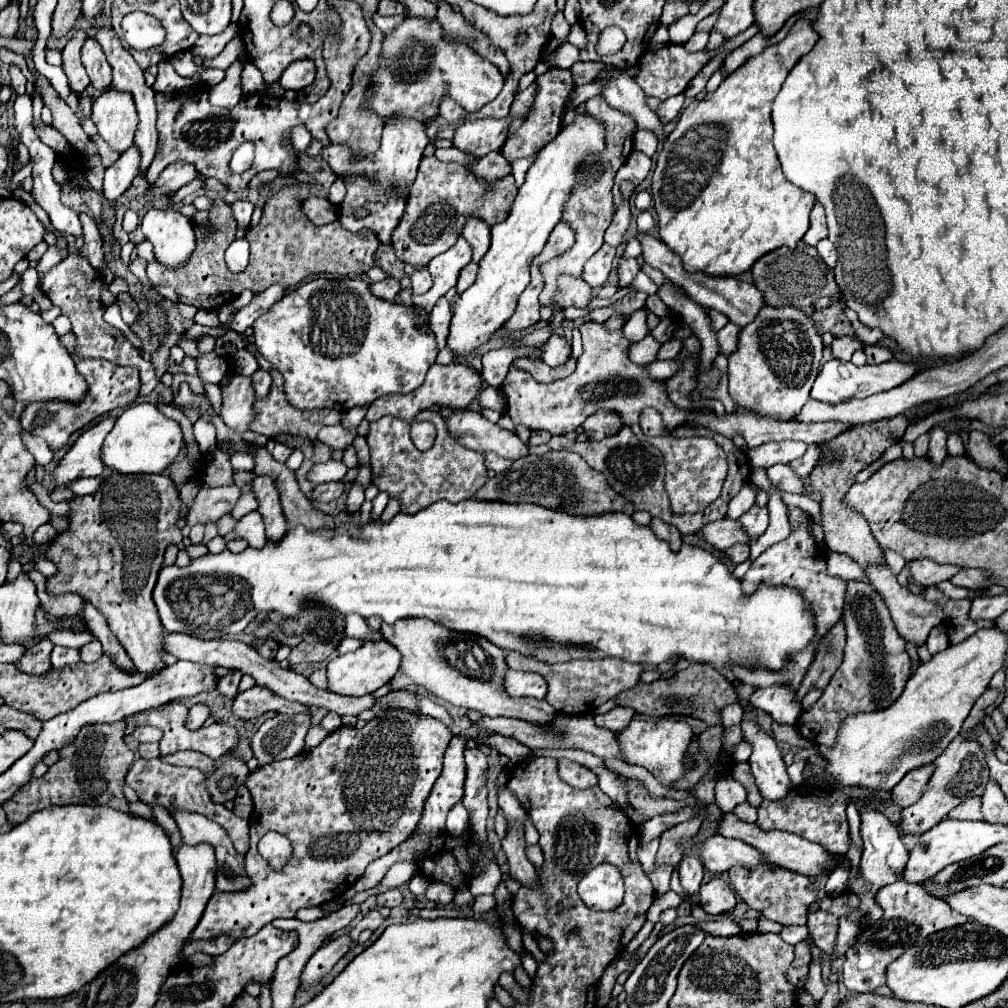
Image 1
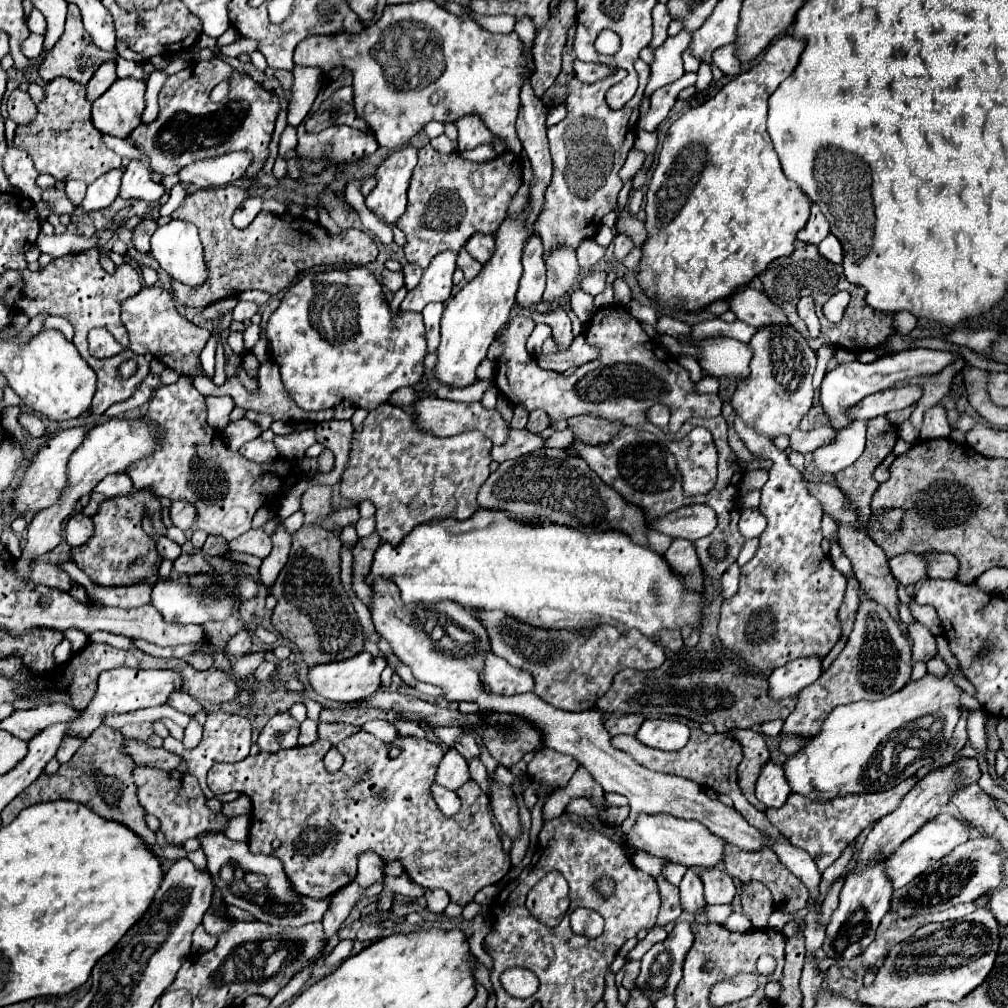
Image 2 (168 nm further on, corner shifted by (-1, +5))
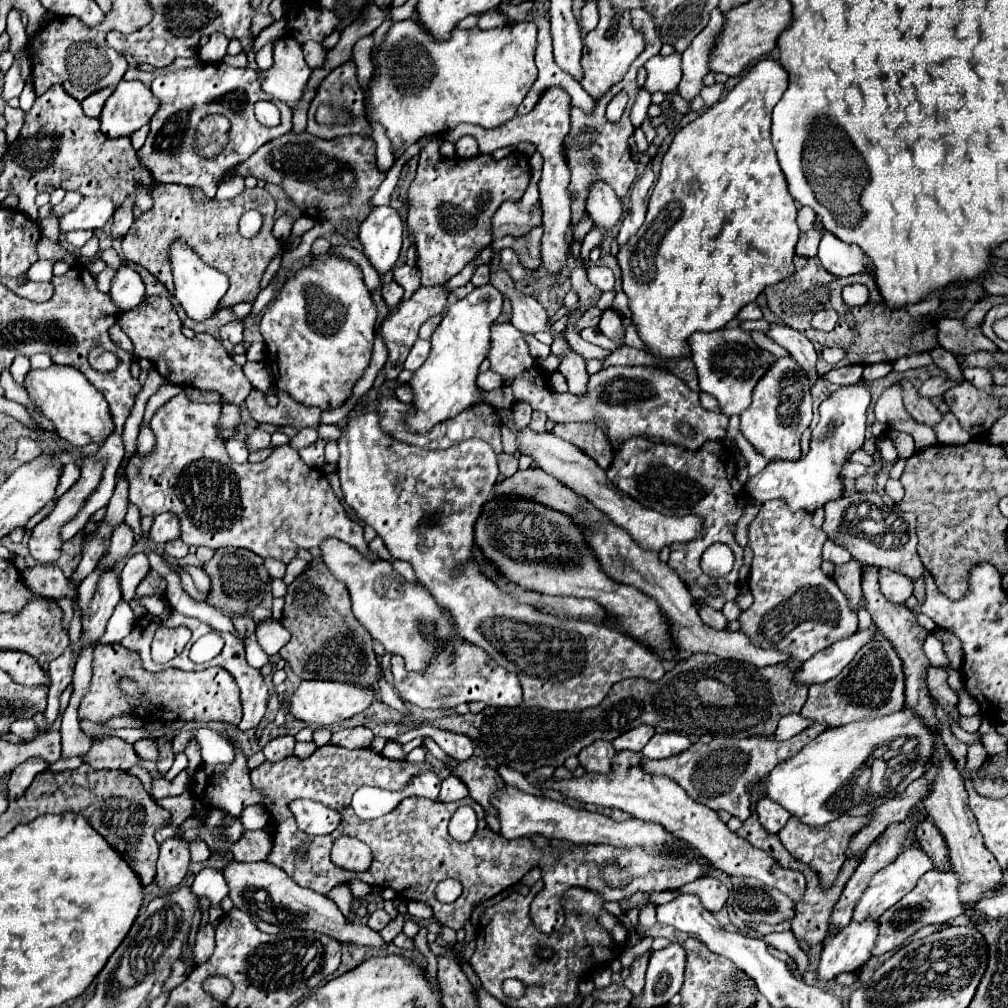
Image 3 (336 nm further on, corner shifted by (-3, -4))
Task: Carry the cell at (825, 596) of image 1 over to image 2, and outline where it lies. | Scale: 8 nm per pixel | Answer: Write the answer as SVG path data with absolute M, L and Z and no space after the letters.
M734 418L734 428L754 456L768 458L774 464L758 506L768 526L760 534L756 554L742 566L738 594L722 602L718 636L726 648L760 672L770 672L802 656L816 654L824 658L842 636L838 608L844 598L846 576L832 566L820 548L822 506L808 492L802 472L788 462L784 450L778 450L770 438L750 430L740 418Z

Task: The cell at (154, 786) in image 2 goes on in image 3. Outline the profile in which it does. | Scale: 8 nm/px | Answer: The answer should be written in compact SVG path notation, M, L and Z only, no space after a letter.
M170 837L160 845L156 883L162 893L172 891L184 879L190 863L190 841L184 837Z

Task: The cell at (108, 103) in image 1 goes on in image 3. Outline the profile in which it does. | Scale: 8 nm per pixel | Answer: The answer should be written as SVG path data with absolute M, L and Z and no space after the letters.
M120 81L100 113L100 131L104 131L104 135L108 135L110 139L132 135L142 125L150 123L156 109L158 109L158 99L152 95L150 87L146 87L142 81Z

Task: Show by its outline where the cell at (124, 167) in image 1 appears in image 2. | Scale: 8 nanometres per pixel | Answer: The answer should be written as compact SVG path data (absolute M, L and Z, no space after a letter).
M112 170L110 174L104 174L96 182L92 182L88 186L86 198L82 200L80 208L84 212L94 212L94 210L108 208L116 200L116 196L118 196L120 178L122 178L122 170Z

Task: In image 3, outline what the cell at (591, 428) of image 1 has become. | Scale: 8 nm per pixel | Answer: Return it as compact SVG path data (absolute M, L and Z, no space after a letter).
M566 423L566 425L554 425L554 435L562 437L564 441L574 443L578 449L582 449L588 457L592 457L602 469L608 469L612 463L614 451L604 435L604 431L594 423Z

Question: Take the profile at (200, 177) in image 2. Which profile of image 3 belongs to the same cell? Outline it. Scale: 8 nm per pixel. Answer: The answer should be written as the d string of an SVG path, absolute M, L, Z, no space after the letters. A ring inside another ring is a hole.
M308 133L282 135L260 147L232 173L232 177L250 175L284 187L286 195L298 207L304 207L304 215L312 217L314 221L336 223L336 231L350 239L358 235L358 223L364 221L364 217L372 211L368 201L384 181L384 175L376 169L374 141L360 135L336 137L332 141L324 141ZM350 219L354 219L354 223L344 227L344 223Z

